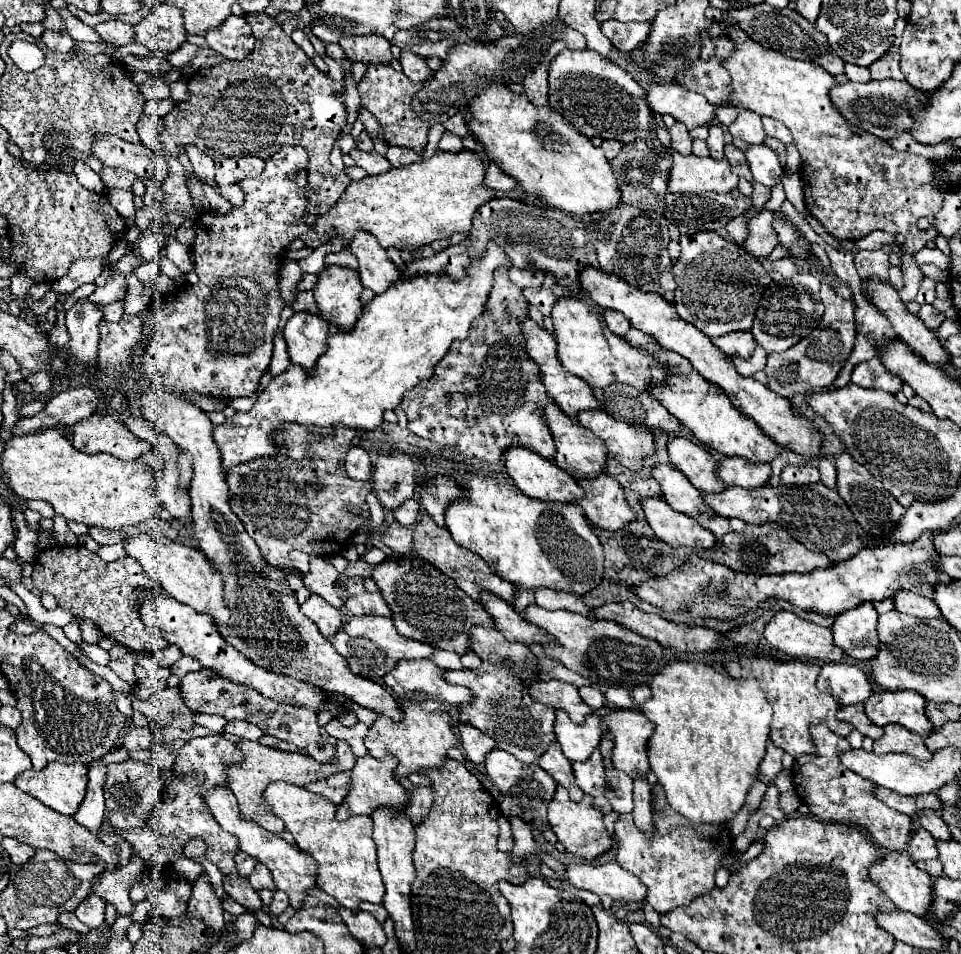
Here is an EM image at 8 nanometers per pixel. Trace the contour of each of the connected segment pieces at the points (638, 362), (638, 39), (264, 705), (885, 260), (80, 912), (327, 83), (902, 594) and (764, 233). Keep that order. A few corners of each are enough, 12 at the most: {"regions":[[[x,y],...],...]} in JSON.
{"regions":[[[564,296],[550,316],[558,358],[592,388],[644,392],[670,368]],[[602,22],[620,52],[632,52],[650,34],[646,22]],[[208,668],[180,680],[192,712],[252,722],[320,764],[316,712],[278,704]],[[860,250],[854,258],[862,280],[888,280],[890,258],[882,250]],[[90,894],[76,908],[88,928],[104,924],[106,902]],[[280,24],[188,80],[184,148],[308,152],[306,212],[352,182],[328,160],[344,86]],[[900,590],[896,610],[916,618],[940,618],[934,600]],[[772,212],[748,222],[742,246],[754,258],[774,250]]]}

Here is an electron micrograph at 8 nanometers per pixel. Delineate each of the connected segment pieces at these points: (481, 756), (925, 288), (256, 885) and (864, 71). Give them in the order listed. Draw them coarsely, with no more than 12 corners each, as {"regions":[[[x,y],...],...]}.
{"regions":[[[460,724],[466,758],[484,764],[496,748],[488,734],[472,724]],[[922,278],[916,302],[932,304],[936,300],[934,280]],[[256,864],[248,876],[256,892],[276,890],[272,876],[264,864]],[[846,64],[844,74],[852,82],[872,80],[868,68]]]}

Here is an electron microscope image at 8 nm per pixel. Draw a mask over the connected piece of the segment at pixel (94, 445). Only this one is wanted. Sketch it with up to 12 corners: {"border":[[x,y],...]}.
{"border":[[94,414],[72,426],[72,444],[138,460],[148,442],[112,416]]}

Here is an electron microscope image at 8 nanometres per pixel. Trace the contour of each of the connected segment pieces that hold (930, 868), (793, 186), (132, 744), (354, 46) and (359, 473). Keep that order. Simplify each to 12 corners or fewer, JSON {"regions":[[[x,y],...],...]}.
{"regions":[[[916,860],[920,870],[932,878],[942,876],[942,864],[934,860]],[[790,172],[782,178],[786,198],[806,216],[802,174]],[[130,724],[122,746],[128,750],[150,748],[148,728]],[[346,36],[338,42],[352,62],[390,64],[382,36]],[[362,446],[350,448],[346,472],[352,480],[370,480],[372,460]]]}

